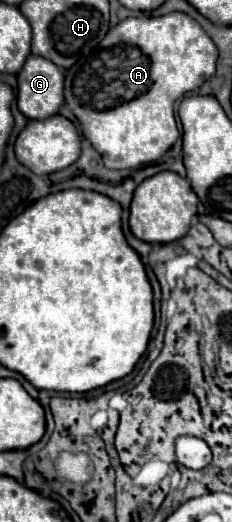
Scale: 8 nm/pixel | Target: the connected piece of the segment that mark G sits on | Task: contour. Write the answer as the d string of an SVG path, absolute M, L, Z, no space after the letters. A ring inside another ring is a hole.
M29 56L17 80L17 106L27 118L43 120L59 112L64 103L64 75L51 60Z

